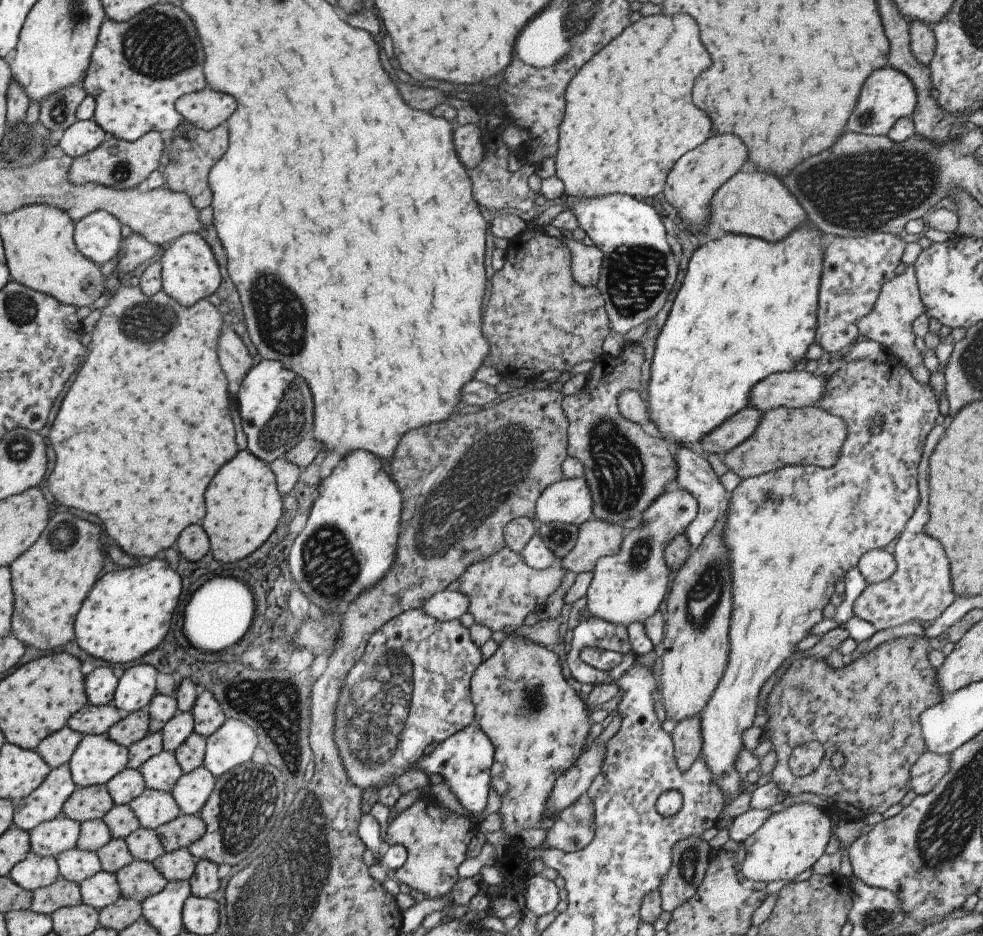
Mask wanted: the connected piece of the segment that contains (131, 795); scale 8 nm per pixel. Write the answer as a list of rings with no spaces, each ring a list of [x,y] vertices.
[[[123,769],[105,784],[114,805],[127,805],[146,787],[138,769]]]

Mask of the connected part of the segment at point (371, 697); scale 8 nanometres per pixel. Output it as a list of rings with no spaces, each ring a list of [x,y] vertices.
[[[419,607],[401,612],[373,632],[363,654],[344,676],[333,712],[333,740],[350,783],[361,792],[376,789],[375,803],[393,807],[401,796],[394,780],[411,770],[423,748],[474,723],[470,676],[483,660],[479,647],[471,642],[468,628],[461,626],[458,619],[439,622],[423,614]]]

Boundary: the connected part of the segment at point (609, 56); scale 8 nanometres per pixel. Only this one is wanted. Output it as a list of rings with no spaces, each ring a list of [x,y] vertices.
[[[687,14],[640,17],[596,52],[575,73],[564,92],[564,113],[553,156],[555,176],[563,183],[564,195],[590,199],[617,193],[645,199],[662,192],[675,162],[711,132],[709,118],[691,102],[693,80],[707,66],[709,56],[697,38],[697,24]]]

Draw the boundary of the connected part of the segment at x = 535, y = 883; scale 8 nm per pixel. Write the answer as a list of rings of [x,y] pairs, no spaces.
[[[534,875],[526,880],[525,888],[522,892],[523,904],[536,918],[547,914],[557,906],[557,887],[553,881]]]

